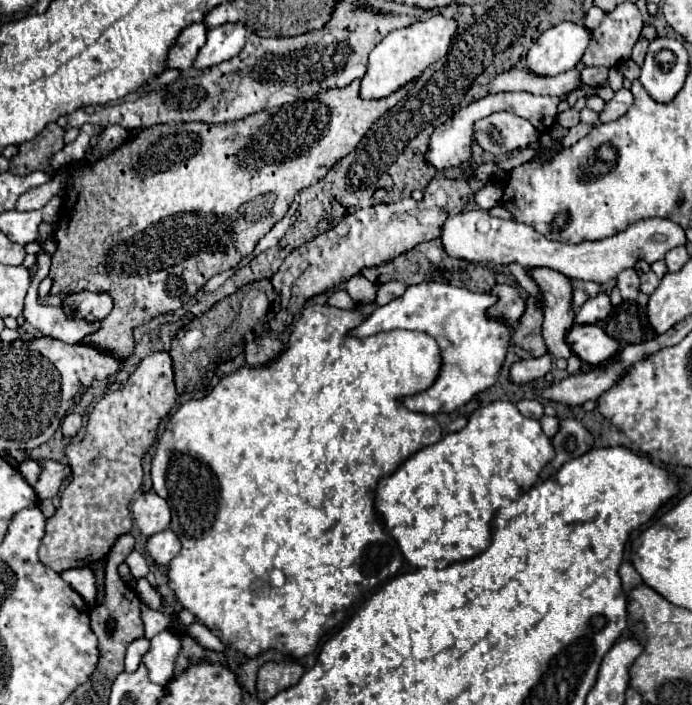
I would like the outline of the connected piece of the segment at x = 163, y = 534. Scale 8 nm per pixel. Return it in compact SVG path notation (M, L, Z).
M172 529L160 531L148 539L148 553L158 565L168 565L180 553L180 539Z

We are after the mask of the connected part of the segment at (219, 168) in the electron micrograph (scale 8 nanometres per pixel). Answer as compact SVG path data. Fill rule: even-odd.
M356 79L342 89L328 89L322 95L316 95L312 99L300 99L296 103L288 103L288 105L282 105L282 107L262 109L262 111L258 111L254 115L248 115L246 119L240 119L240 121L234 121L234 123L222 123L222 125L182 123L182 125L176 125L176 127L168 127L168 125L148 127L142 133L138 133L138 137L134 137L134 139L130 137L126 143L122 143L122 147L118 147L118 151L110 153L108 157L104 157L96 163L78 163L78 167L74 167L70 187L64 193L64 213L60 215L58 231L56 231L58 251L52 257L52 267L50 267L50 277L54 279L54 285L52 285L50 291L56 293L56 295L58 293L94 291L94 293L108 293L114 299L114 307L112 307L110 315L106 319L102 319L100 329L86 336L80 343L96 347L98 351L110 353L112 357L116 357L120 361L130 357L135 347L133 338L135 327L148 323L150 319L154 319L158 315L180 309L184 303L188 303L198 293L198 289L212 275L236 267L246 255L250 255L254 251L256 243L286 215L286 211L288 211L290 203L294 201L296 193L302 191L304 187L310 187L310 185L318 183L338 159L342 159L350 151L354 151L356 145L360 143L360 139L372 127L372 123L376 123L388 109L392 109L398 101L402 101L408 95L408 91L412 89L412 85L414 85L414 81L400 87L398 91L394 91L388 97L382 97L378 101L376 99L366 101L366 99L360 97L360 79Z

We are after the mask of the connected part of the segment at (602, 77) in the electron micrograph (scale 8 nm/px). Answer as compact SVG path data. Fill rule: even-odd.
M584 65L580 71L580 83L590 87L608 85L608 67L588 67Z

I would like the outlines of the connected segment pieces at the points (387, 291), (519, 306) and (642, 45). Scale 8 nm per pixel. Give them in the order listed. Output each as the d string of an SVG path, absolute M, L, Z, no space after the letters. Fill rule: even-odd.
M390 281L390 283L384 283L384 285L378 289L376 305L386 305L386 303L398 299L404 291L406 291L406 285L404 285L402 281Z
M496 285L492 293L498 297L498 303L490 309L490 315L500 317L514 327L516 319L520 319L526 311L526 301L522 299L514 285Z
M638 39L638 43L634 45L634 51L632 51L632 61L636 65L642 65L644 63L644 55L646 55L646 49L648 49L648 41L646 39Z

